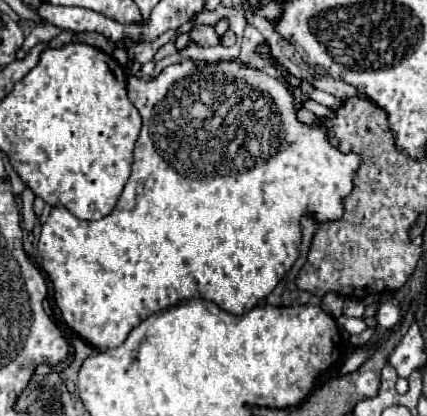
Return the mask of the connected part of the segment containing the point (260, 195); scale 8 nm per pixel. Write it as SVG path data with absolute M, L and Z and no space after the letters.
M191 59L181 61L181 63L165 67L155 79L149 79L149 81L129 75L127 91L129 91L131 103L137 107L143 119L143 127L135 143L135 161L133 161L135 175L129 177L117 207L113 209L113 213L109 213L107 217L99 221L81 221L73 217L65 207L53 207L49 219L43 225L39 245L37 245L39 255L43 259L41 267L53 283L53 291L57 283L55 301L57 301L57 307L61 309L62 318L78 336L87 339L97 349L119 347L127 339L131 329L137 327L145 317L191 297L213 301L223 311L233 315L243 315L251 311L259 301L263 301L277 287L277 283L289 273L295 261L299 259L301 217L311 217L319 223L339 221L343 217L343 199L351 195L353 177L361 163L359 153L355 155L343 153L335 145L331 145L329 141L331 133L327 131L327 127L323 127L323 123L317 127L307 127L307 123L299 123L297 105L295 105L295 97L291 89L287 89L279 79L269 77L263 71L251 69L239 61L221 61L221 63L205 63L205 65L197 65Z

